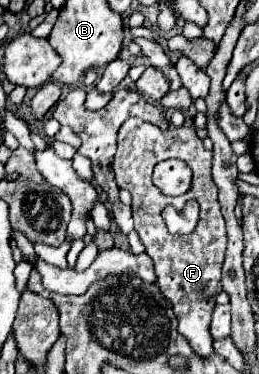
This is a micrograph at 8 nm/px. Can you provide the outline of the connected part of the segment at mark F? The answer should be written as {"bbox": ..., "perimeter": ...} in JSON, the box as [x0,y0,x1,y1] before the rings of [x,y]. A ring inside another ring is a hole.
{"bbox":[112,118,228,358],"perimeter":[[[130,118],[118,130],[118,152],[112,162],[118,188],[126,188],[132,194],[132,214],[136,222],[136,232],[142,244],[146,246],[146,254],[154,262],[158,286],[162,294],[170,300],[172,310],[178,318],[178,332],[190,342],[190,348],[202,358],[208,358],[214,354],[214,348],[212,348],[214,338],[210,334],[210,320],[216,308],[216,296],[218,292],[222,292],[220,268],[222,268],[224,252],[228,244],[226,222],[224,222],[224,216],[216,200],[218,190],[210,174],[210,160],[212,160],[212,152],[208,152],[202,146],[202,140],[196,136],[194,128],[170,126],[166,132],[162,132],[154,128],[154,124],[148,124],[138,118]],[[168,158],[182,158],[186,166],[192,170],[192,186],[186,194],[178,198],[164,196],[152,184],[152,168],[158,162],[168,160]],[[192,198],[198,200],[200,204],[198,230],[186,236],[170,234],[160,216],[164,206],[186,202]]]}

